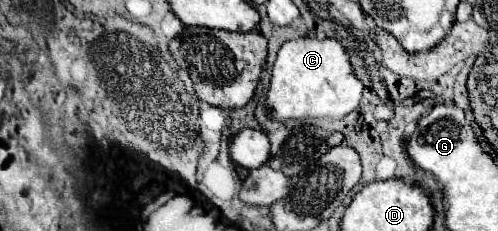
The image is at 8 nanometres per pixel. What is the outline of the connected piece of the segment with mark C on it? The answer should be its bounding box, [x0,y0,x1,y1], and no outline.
[264,39,362,121]

